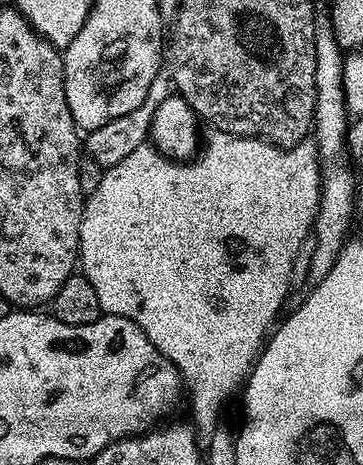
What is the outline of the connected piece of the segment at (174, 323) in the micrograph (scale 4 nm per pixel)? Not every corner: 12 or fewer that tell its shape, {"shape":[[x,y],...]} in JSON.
{"shape":[[149,142],[85,196],[81,274],[199,432],[245,384],[322,192],[313,142]]}

